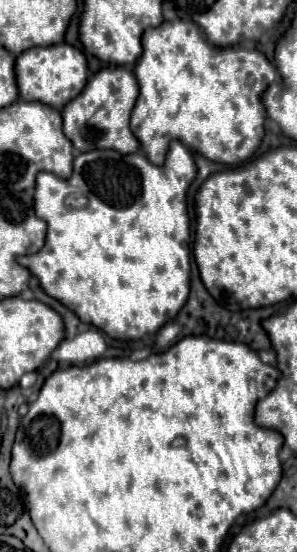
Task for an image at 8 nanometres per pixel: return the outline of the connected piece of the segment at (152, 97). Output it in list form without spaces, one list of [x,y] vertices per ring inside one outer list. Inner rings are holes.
[[[189,20],[163,22],[159,28],[145,30],[143,54],[135,66],[139,98],[131,114],[131,130],[139,138],[143,152],[155,166],[163,166],[171,140],[181,140],[187,148],[205,158],[237,166],[249,160],[265,136],[265,106],[261,102],[269,82],[281,82],[277,68],[255,48],[215,48],[201,34],[201,28]]]

